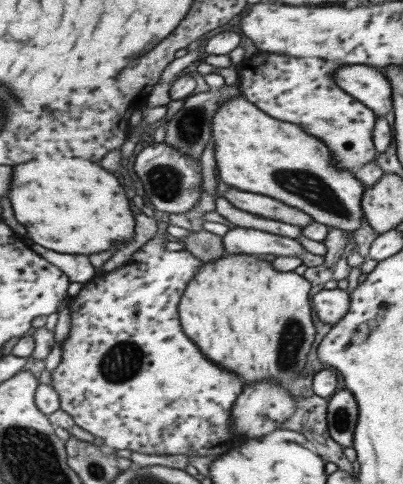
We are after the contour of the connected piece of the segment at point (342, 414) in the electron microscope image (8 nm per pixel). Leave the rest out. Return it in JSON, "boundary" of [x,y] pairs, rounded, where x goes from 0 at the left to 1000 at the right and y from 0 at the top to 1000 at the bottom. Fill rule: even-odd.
{"boundary":[[[854,802],[829,810],[811,826],[806,868],[811,895],[836,915],[871,924],[873,897],[888,862],[888,839],[878,818]]]}

